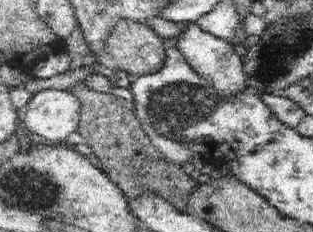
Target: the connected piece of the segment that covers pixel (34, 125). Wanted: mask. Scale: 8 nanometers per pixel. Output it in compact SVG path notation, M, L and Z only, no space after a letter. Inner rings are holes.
M46 87L44 90L34 93L33 97L28 101L24 121L30 134L40 135L47 139L48 142L66 143L67 136L77 131L80 112L80 101L70 89Z

